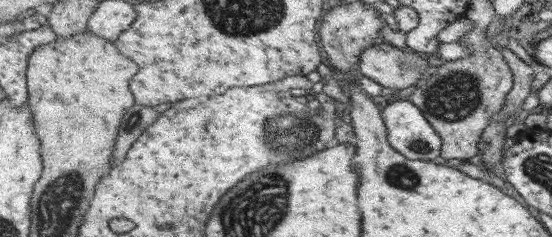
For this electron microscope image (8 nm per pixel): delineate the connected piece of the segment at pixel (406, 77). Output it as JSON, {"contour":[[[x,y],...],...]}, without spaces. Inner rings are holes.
{"contour":[[[383,43],[365,49],[356,71],[384,85],[388,92],[409,89],[421,79],[419,67],[413,65],[415,55]]]}

